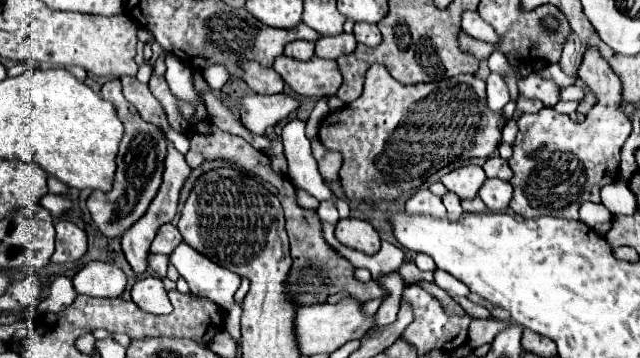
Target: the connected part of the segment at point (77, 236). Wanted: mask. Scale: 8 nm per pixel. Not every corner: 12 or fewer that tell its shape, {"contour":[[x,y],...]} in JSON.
{"contour":[[71,221],[55,223],[53,263],[77,261],[87,235]]}

